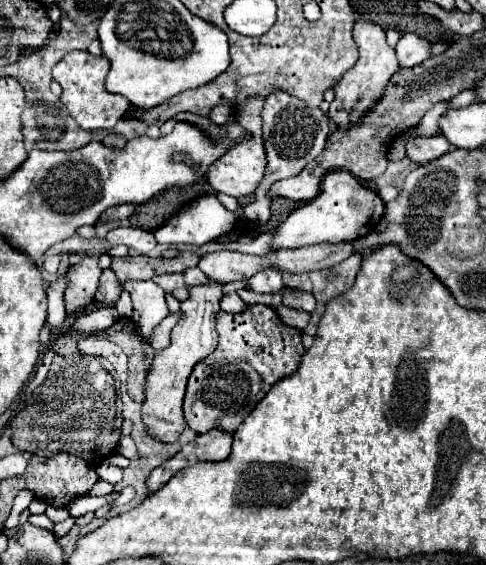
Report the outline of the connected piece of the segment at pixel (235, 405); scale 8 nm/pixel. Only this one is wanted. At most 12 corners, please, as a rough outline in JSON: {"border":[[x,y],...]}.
{"border":[[270,306],[216,314],[184,398],[196,434],[234,432],[306,352]]}

